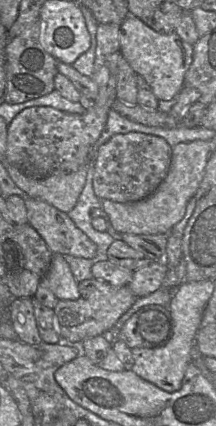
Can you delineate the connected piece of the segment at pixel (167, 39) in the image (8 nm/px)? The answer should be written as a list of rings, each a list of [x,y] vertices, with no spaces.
[[[128,16],[120,25],[120,51],[137,75],[142,76],[159,101],[169,101],[179,94],[193,61],[193,48],[175,32],[158,33],[136,16]]]

